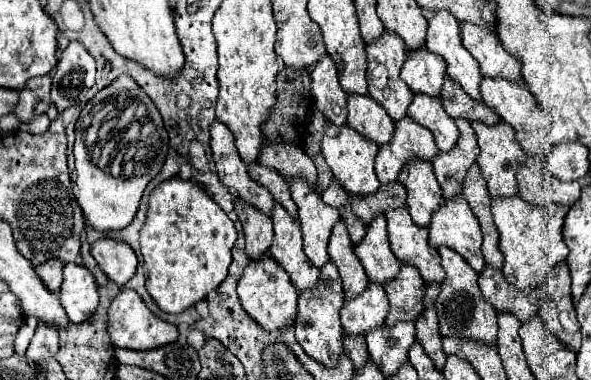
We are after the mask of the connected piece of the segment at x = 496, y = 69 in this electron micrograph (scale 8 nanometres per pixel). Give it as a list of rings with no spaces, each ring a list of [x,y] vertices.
[[[460,23],[460,29],[462,29],[462,45],[480,63],[482,75],[522,81],[520,59],[502,47],[498,35],[492,29],[478,27],[472,23]]]

